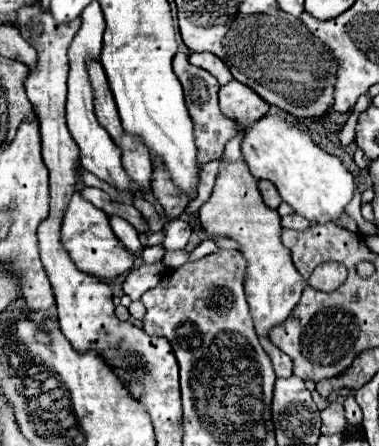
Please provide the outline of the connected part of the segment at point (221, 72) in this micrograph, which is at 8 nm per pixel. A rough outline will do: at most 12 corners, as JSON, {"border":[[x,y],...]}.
{"border":[[190,53],[190,63],[212,73],[218,83],[234,79],[214,53]]}

